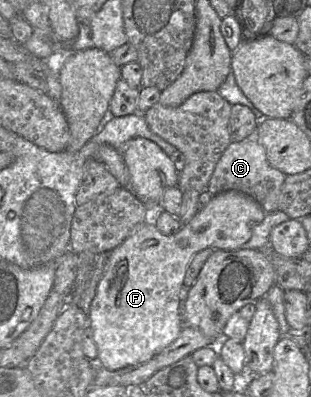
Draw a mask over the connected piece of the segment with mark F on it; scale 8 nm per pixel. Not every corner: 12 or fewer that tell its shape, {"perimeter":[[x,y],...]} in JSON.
{"perimeter":[[236,190],[178,232],[147,221],[111,250],[88,313],[94,364],[144,363],[183,327],[192,257],[263,221]]}

